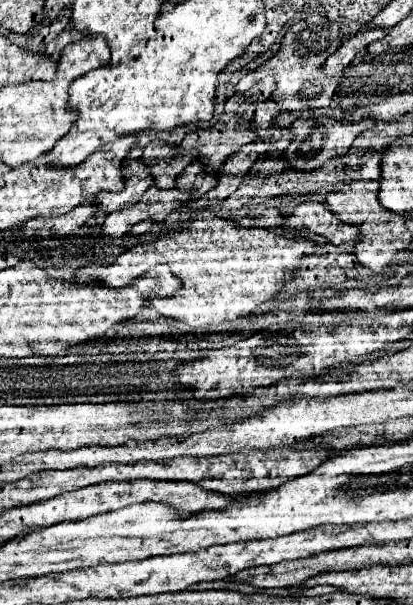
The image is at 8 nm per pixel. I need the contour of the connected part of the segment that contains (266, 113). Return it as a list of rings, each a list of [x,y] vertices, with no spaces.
[[[265,101],[265,103],[259,103],[257,105],[257,111],[255,111],[255,117],[251,121],[251,131],[257,131],[257,129],[267,129],[271,119],[279,115],[279,107],[271,101]]]

